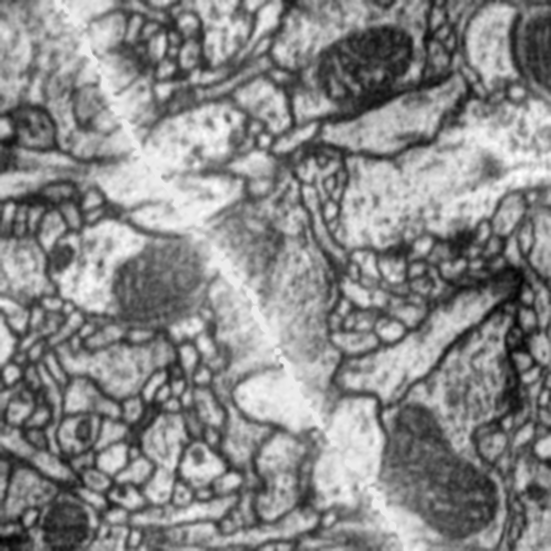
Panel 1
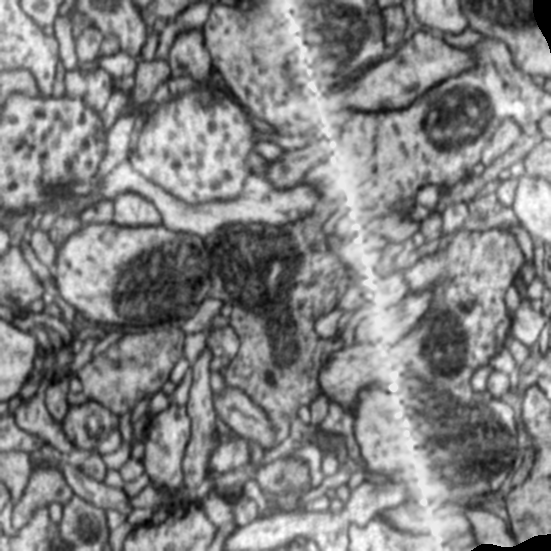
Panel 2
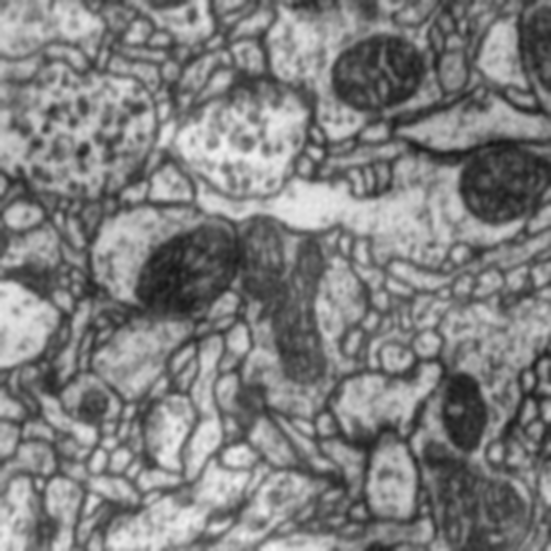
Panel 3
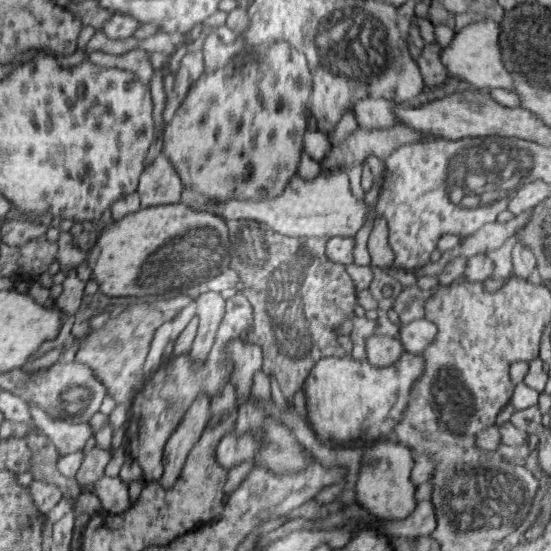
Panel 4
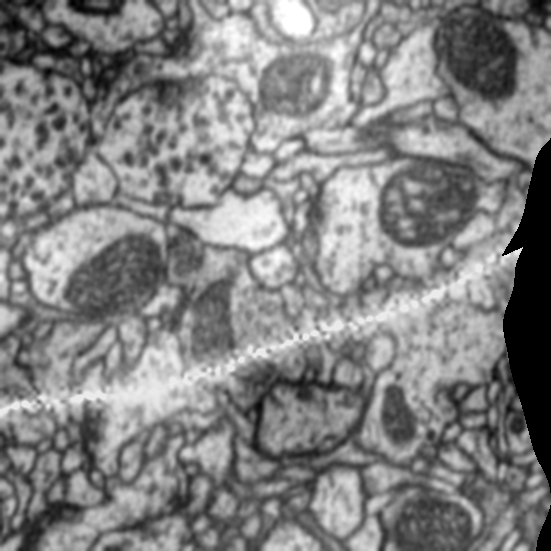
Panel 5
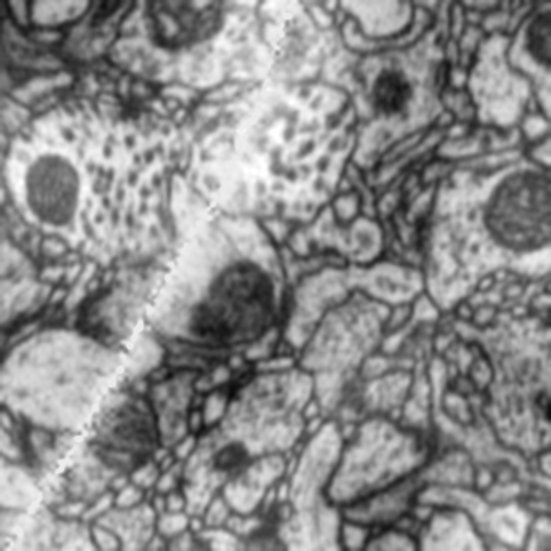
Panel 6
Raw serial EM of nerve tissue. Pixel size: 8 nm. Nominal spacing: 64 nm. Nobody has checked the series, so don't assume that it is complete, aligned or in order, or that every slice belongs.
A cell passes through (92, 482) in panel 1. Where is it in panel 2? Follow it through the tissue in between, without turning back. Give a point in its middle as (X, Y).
(94, 465)

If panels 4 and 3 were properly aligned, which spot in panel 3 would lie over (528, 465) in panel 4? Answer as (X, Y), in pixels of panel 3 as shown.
(534, 483)

